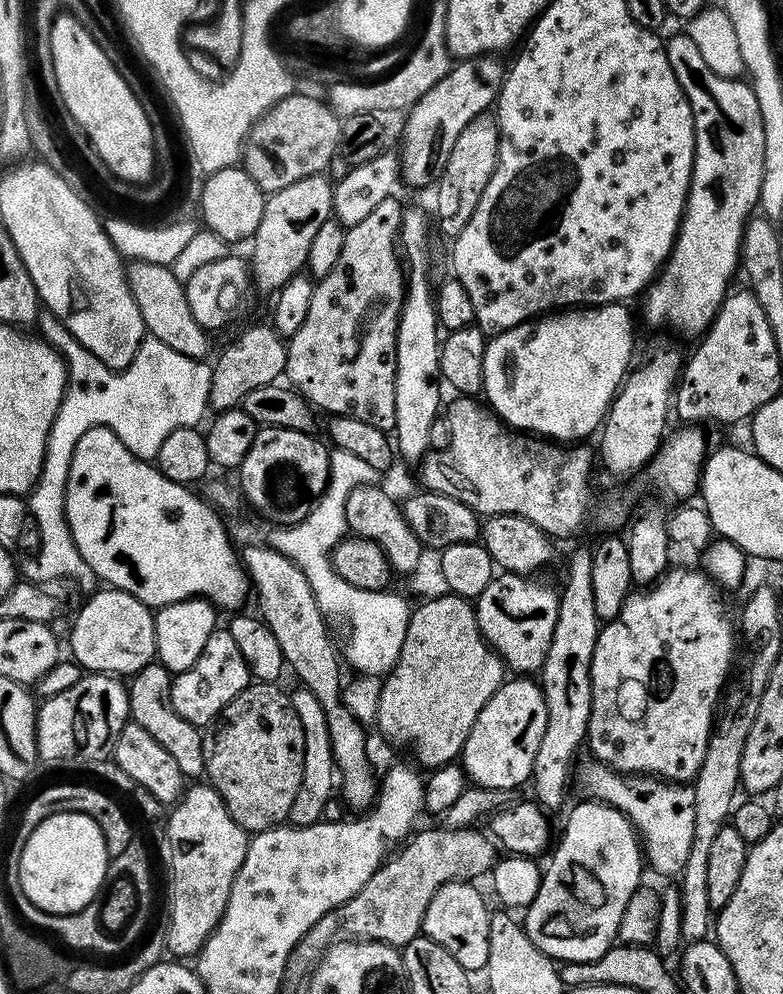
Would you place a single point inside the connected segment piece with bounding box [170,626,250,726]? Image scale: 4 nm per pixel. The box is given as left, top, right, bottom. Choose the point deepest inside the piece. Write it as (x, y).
(199, 694)

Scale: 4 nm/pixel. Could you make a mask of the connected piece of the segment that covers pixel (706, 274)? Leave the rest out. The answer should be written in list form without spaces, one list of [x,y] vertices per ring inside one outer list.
[[[680,30],[677,36],[667,37],[666,47],[670,58],[670,70],[682,86],[682,94],[690,102],[696,127],[696,145],[692,163],[692,181],[688,187],[688,200],[684,204],[684,216],[680,229],[672,243],[672,252],[664,262],[655,280],[643,293],[644,320],[648,324],[669,324],[693,338],[708,331],[712,319],[720,309],[720,303],[730,291],[728,283],[738,272],[740,244],[744,241],[744,227],[748,225],[760,202],[762,170],[764,169],[764,147],[766,134],[762,126],[762,110],[758,110],[758,98],[751,83],[731,76],[719,76],[706,66],[698,46],[690,42],[687,31]]]

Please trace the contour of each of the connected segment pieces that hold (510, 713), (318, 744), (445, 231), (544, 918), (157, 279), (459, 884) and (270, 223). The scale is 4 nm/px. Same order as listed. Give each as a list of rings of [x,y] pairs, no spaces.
[[[508,678],[504,685],[482,706],[482,714],[474,722],[470,734],[464,743],[462,767],[464,775],[475,787],[485,790],[509,790],[519,784],[527,785],[532,779],[534,758],[538,758],[538,746],[542,743],[542,734],[546,734],[546,698],[544,690],[532,678]]]
[[[296,686],[296,689],[291,689],[290,692],[292,698],[292,705],[294,706],[294,714],[298,714],[298,718],[302,722],[302,738],[306,742],[306,750],[302,754],[302,783],[298,785],[298,795],[294,798],[294,803],[290,806],[290,814],[288,815],[288,820],[291,821],[293,825],[299,826],[302,824],[318,824],[325,819],[324,811],[326,810],[326,804],[328,801],[334,798],[334,792],[332,792],[332,787],[337,787],[338,784],[338,769],[336,766],[336,759],[332,757],[332,743],[330,742],[330,728],[326,726],[326,710],[322,710],[322,702],[318,702],[318,698],[314,698],[314,694],[306,687]]]
[[[483,112],[478,114],[478,118],[470,118],[470,123],[464,127],[462,134],[458,134],[458,139],[454,141],[454,146],[450,149],[450,159],[446,161],[446,166],[442,170],[439,180],[434,185],[434,191],[436,191],[436,220],[434,216],[434,224],[440,227],[440,232],[448,238],[454,238],[458,234],[462,234],[462,230],[466,230],[466,222],[470,222],[470,218],[474,218],[474,210],[478,210],[478,202],[482,202],[482,194],[486,190],[486,186],[490,182],[490,178],[494,174],[494,166],[498,162],[498,146],[500,145],[500,131],[498,130],[498,122],[495,115]]]
[[[590,799],[580,803],[584,804],[578,805],[564,824],[560,845],[551,849],[552,861],[548,868],[546,864],[543,869],[538,898],[534,898],[522,916],[527,936],[540,943],[543,952],[551,956],[553,961],[570,964],[602,958],[602,954],[606,954],[606,950],[617,943],[623,911],[631,896],[641,887],[640,875],[644,868],[646,872],[646,857],[634,825],[617,808],[611,808],[608,804]]]
[[[132,262],[127,265],[126,275],[130,290],[138,302],[138,310],[144,319],[147,335],[158,338],[158,342],[166,342],[166,346],[170,346],[170,350],[178,350],[178,354],[204,360],[208,352],[209,329],[194,322],[194,314],[190,314],[190,306],[186,302],[184,285],[171,267],[167,264]]]
[[[454,880],[442,885],[426,908],[422,929],[423,935],[434,938],[434,942],[438,942],[438,946],[447,950],[456,959],[458,966],[470,974],[483,973],[490,958],[490,907],[475,886],[475,883],[466,880]]]
[[[327,175],[307,176],[298,178],[298,182],[290,182],[290,186],[282,186],[282,190],[271,193],[264,201],[262,210],[262,222],[258,222],[258,230],[252,236],[250,247],[252,247],[252,256],[250,255],[250,271],[257,289],[260,288],[269,294],[275,294],[280,291],[281,286],[286,283],[290,277],[298,271],[301,271],[308,263],[310,254],[310,242],[314,242],[314,234],[322,227],[322,222],[333,219],[332,211],[332,190],[333,181],[327,180]]]

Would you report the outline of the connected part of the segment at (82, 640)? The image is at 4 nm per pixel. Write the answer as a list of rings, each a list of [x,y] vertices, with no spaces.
[[[104,586],[101,589],[101,592],[94,593],[81,606],[80,613],[72,624],[71,659],[88,672],[107,672],[119,678],[131,678],[138,670],[142,670],[156,660],[153,609],[120,588]]]

